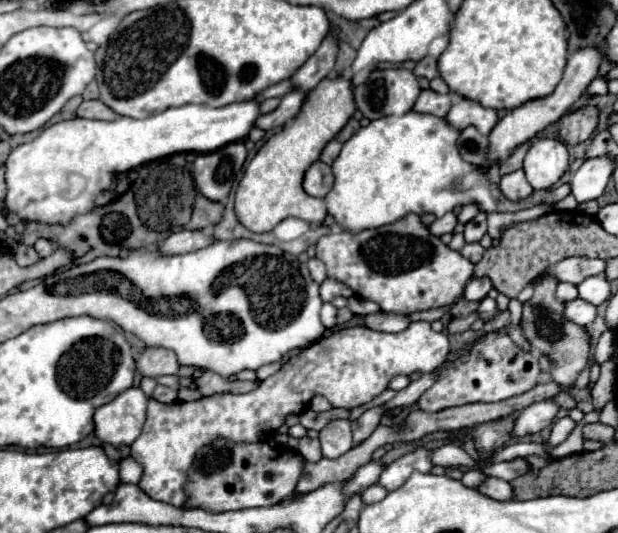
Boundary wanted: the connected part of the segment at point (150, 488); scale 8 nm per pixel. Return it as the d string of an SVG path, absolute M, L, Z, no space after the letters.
M412 322L404 332L398 332L398 334L376 332L364 326L344 328L342 332L336 332L330 338L314 342L310 350L306 348L306 350L296 352L276 374L268 376L252 392L214 394L214 396L206 396L194 402L174 402L174 404L160 404L154 398L150 398L148 418L142 428L142 434L130 446L132 450L130 454L144 466L144 474L138 486L154 500L184 508L188 504L188 494L184 492L186 482L188 482L188 470L194 464L194 456L200 448L212 444L218 438L228 438L236 444L252 444L252 442L268 440L268 436L272 436L286 422L288 416L302 414L314 396L324 396L334 408L354 408L354 406L366 404L372 398L380 396L388 388L394 376L426 372L426 370L434 370L434 366L440 366L446 354L450 352L446 338L448 338L446 334L434 332L428 322Z

